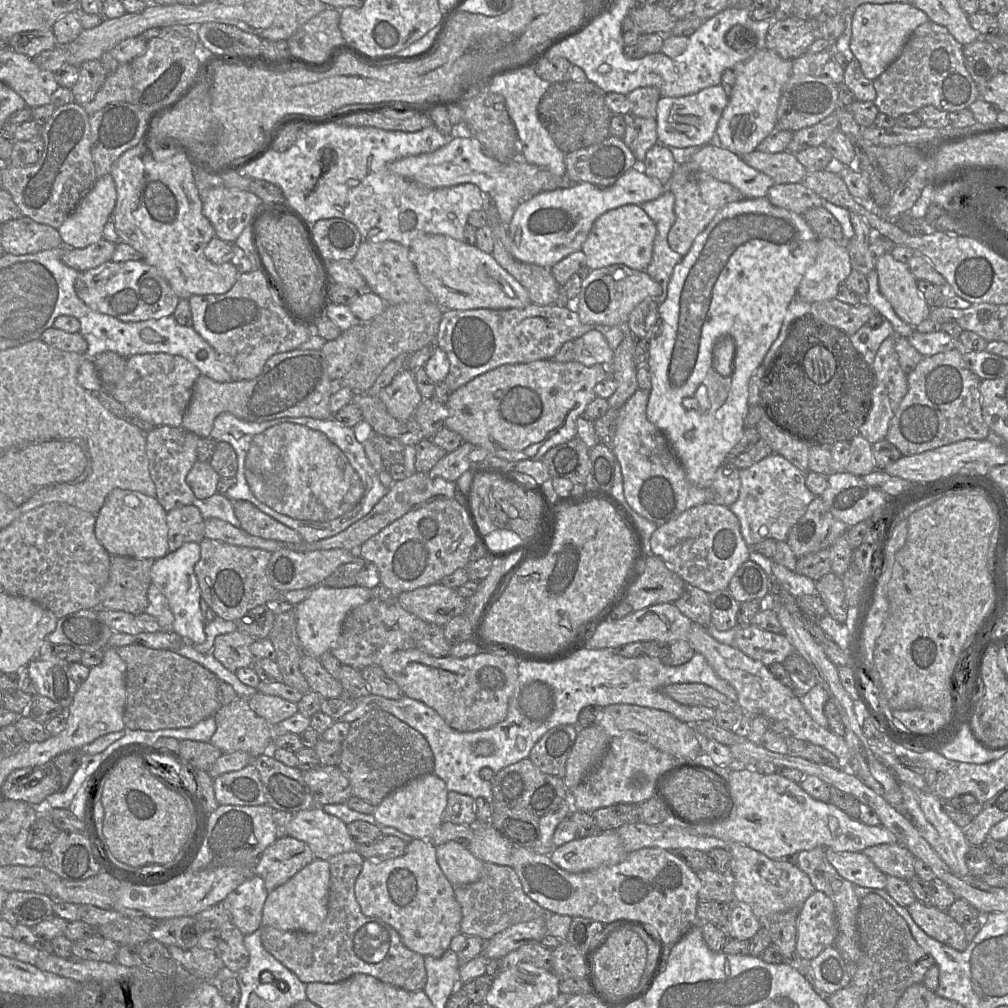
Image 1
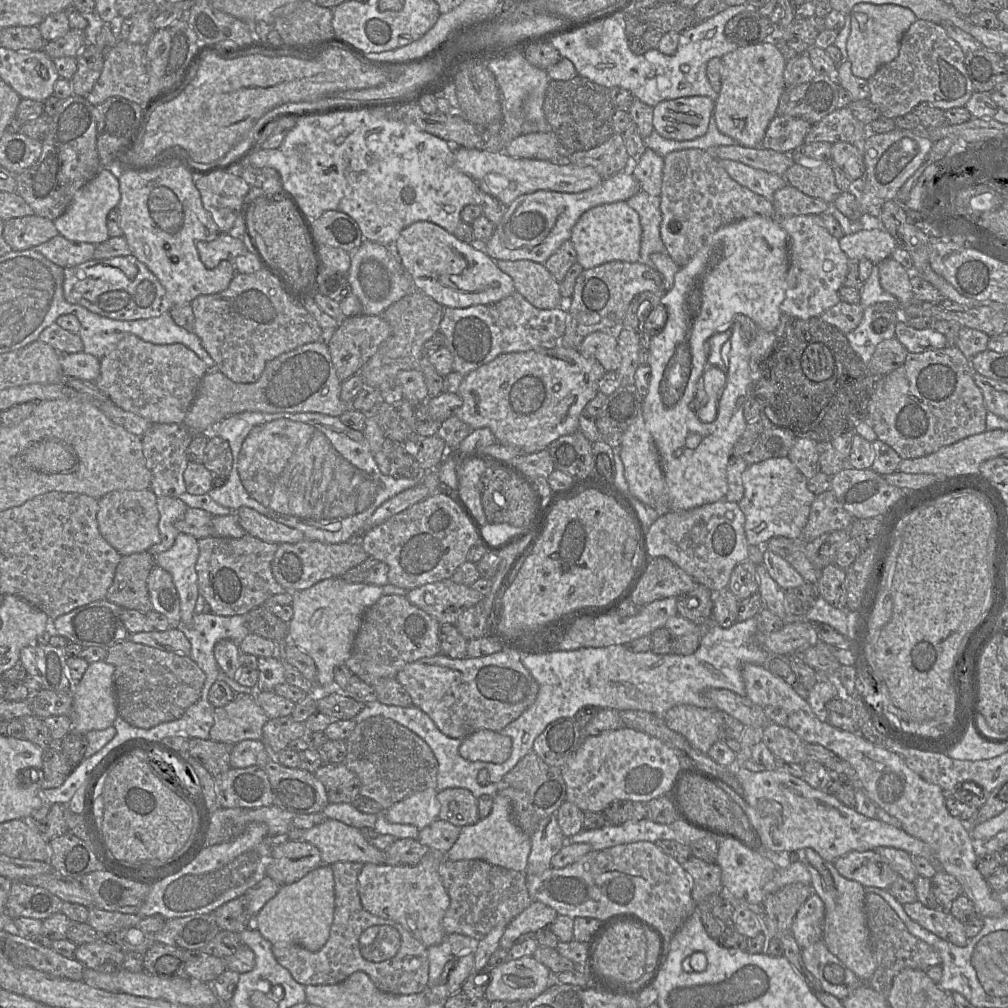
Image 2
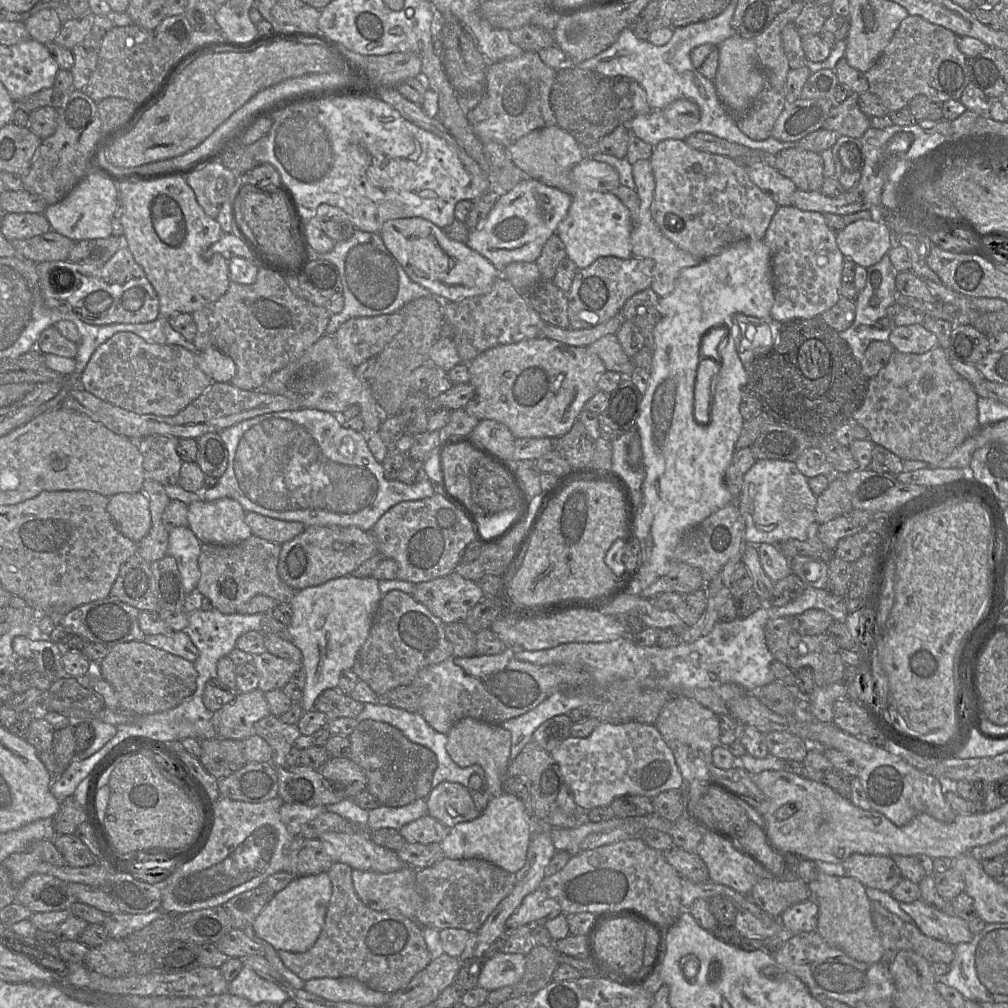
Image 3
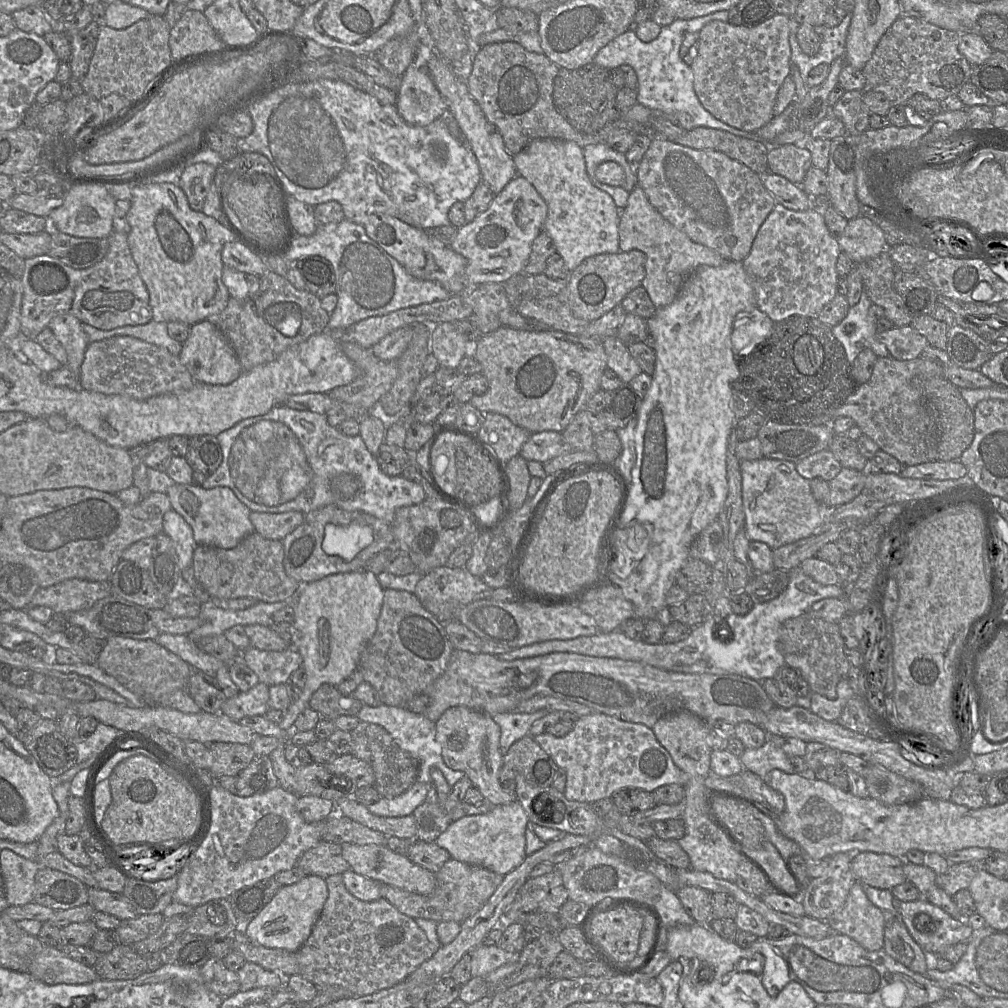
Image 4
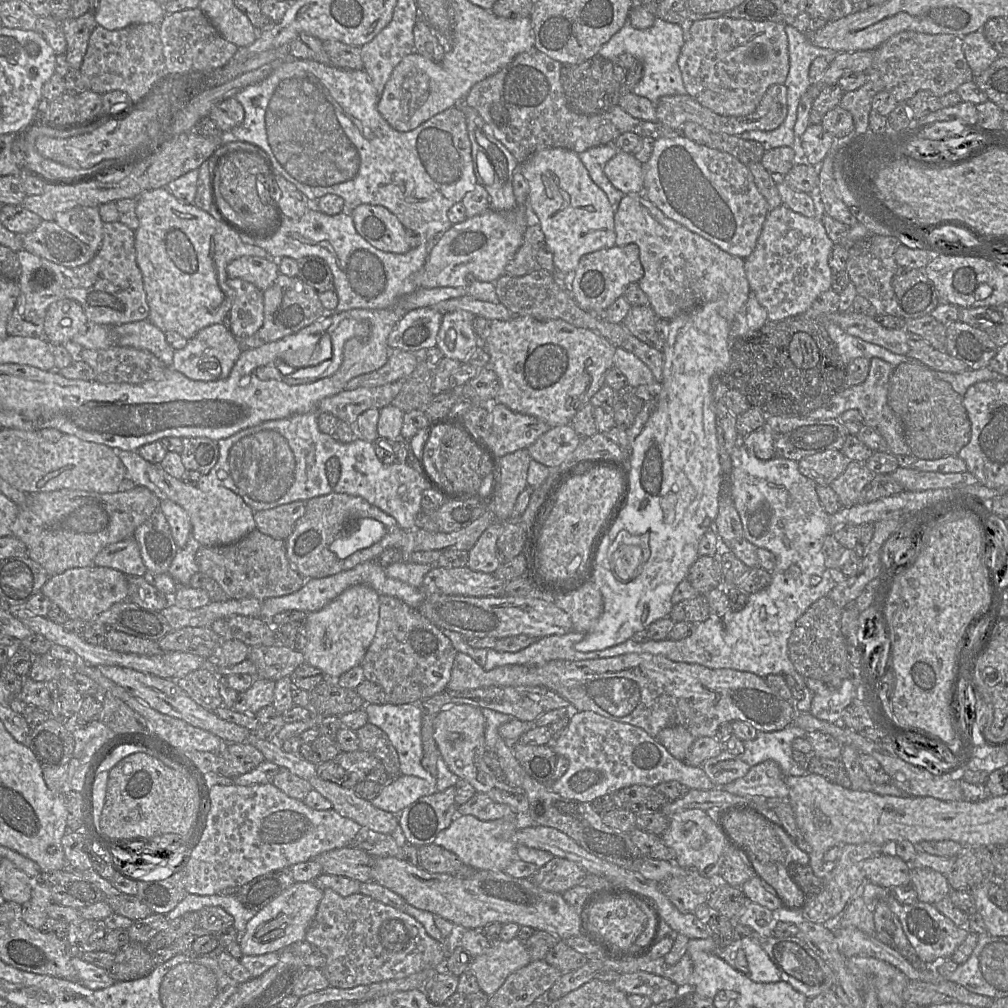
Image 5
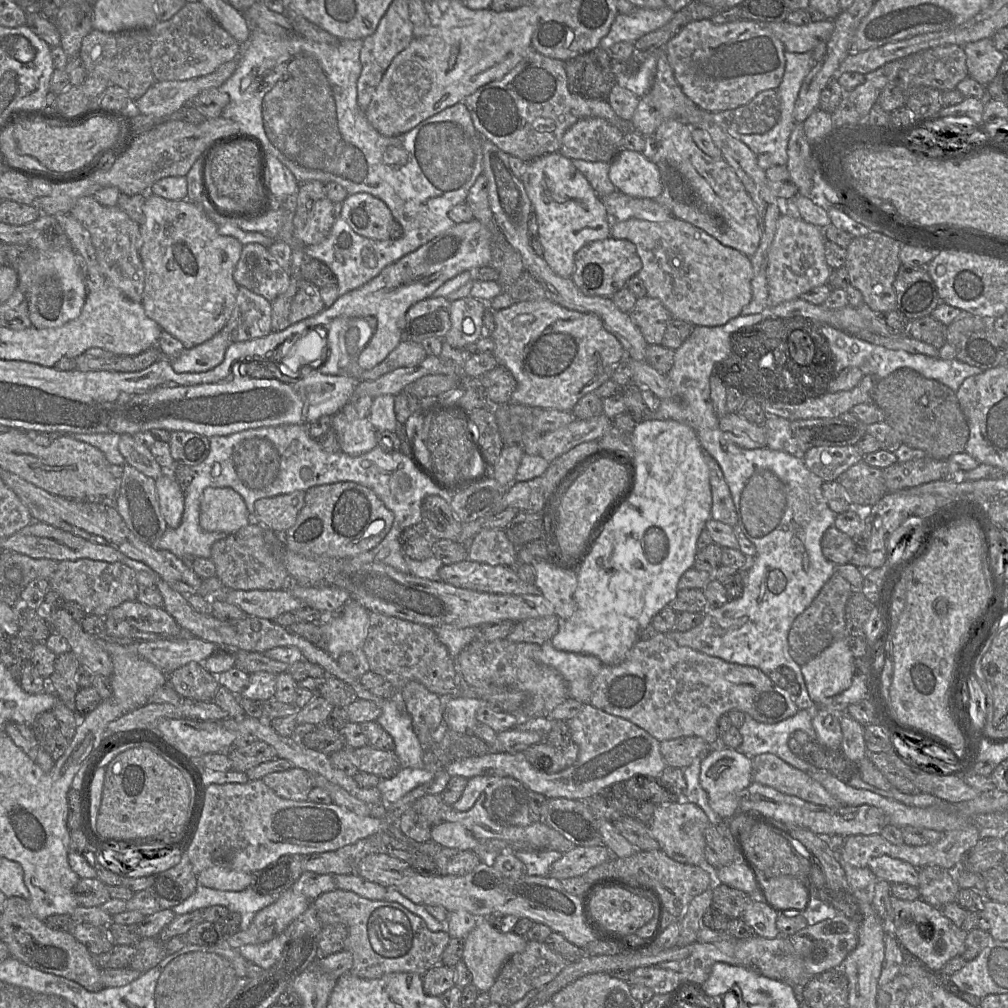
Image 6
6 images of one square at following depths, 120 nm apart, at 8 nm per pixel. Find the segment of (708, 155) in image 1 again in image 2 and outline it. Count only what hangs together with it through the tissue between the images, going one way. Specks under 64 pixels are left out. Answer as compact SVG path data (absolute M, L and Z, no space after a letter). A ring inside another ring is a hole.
M720 159L719 162L732 179L772 202L774 193L787 185L787 181L782 175L755 169L729 159Z

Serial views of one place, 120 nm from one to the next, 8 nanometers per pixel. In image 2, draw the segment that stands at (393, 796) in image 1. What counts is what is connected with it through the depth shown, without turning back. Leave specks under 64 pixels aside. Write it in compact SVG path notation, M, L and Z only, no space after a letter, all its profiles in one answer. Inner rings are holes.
M430 788L415 793L383 810L384 816L390 823L413 825L421 830L438 819L440 804L437 792Z

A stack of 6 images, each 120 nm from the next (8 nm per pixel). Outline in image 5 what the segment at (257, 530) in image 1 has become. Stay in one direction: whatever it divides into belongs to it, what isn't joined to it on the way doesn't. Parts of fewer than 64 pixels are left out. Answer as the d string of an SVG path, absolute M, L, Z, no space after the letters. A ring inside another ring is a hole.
M294 501L254 512L256 528L274 539L286 540L306 511L306 501Z

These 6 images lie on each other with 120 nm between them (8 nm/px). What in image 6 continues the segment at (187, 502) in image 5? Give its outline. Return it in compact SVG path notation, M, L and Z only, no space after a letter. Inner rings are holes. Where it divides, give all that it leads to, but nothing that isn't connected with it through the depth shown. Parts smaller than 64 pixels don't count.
M130 434L119 435L118 449L125 459L125 465L134 467L148 477L156 480L166 473L150 450L138 444ZM206 488L200 500L199 525L206 532L236 533L252 518L243 498L231 488Z

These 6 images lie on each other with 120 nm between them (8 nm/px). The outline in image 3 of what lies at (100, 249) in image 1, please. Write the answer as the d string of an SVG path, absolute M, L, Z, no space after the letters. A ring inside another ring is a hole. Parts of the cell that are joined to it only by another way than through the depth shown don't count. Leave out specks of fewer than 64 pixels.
M50 230L29 239L11 241L17 253L34 263L68 260L74 241Z

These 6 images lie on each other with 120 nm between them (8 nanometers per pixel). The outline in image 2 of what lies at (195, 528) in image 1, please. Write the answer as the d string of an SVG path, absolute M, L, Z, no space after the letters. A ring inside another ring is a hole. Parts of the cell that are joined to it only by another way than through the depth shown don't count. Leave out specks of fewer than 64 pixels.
M159 497L157 498L157 507L159 511L158 529L160 533L160 542L151 546L147 552L153 557L169 550L180 533L175 528L175 523L181 520L188 506L179 498L173 497Z

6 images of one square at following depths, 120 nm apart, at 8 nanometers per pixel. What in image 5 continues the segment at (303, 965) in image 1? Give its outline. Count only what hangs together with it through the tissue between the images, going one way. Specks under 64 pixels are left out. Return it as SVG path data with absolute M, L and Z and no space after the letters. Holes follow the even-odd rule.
M330 888L323 897L305 940L316 946L326 957L322 968L329 986L350 989L356 986L401 979L425 969L441 969L445 961L445 939L438 941L428 935L424 926L401 909L385 905L370 896L356 893L342 897Z

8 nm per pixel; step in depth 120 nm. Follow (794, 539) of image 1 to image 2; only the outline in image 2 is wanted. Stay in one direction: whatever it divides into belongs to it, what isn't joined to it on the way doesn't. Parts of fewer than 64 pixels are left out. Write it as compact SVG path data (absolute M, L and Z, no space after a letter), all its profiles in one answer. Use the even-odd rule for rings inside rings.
M827 490L816 496L805 525L801 540L810 542L835 530L848 529L854 518L837 500L833 491Z

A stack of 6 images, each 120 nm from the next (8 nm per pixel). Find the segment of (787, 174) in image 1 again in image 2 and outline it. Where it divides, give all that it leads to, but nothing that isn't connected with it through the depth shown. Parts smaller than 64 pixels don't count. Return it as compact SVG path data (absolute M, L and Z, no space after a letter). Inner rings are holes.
M739 144L718 146L712 153L720 159L729 159L752 168L782 175L795 163L790 153L778 152L763 147L749 148Z

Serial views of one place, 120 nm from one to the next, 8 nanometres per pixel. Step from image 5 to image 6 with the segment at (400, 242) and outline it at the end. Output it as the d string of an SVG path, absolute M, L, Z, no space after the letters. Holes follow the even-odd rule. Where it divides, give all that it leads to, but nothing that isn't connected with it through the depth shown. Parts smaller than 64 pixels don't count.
M365 192L348 195L338 206L338 215L343 218L357 234L374 240L390 239L390 227L395 221L390 209L379 198Z

